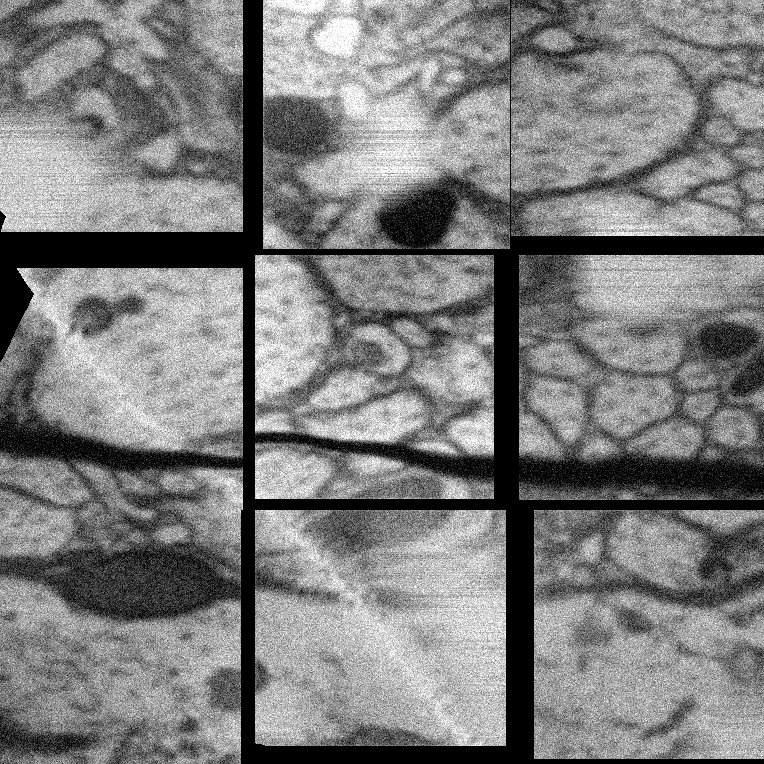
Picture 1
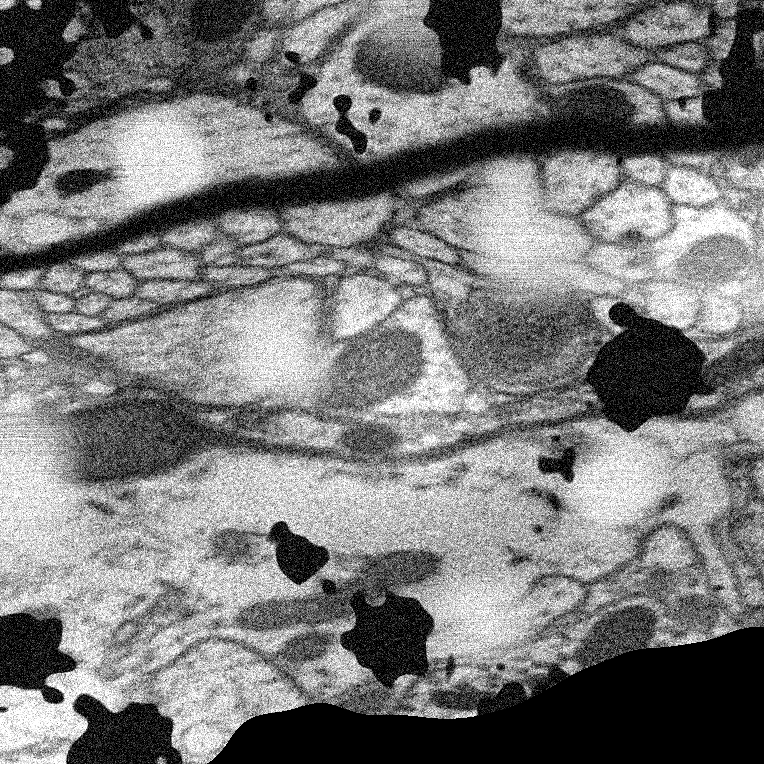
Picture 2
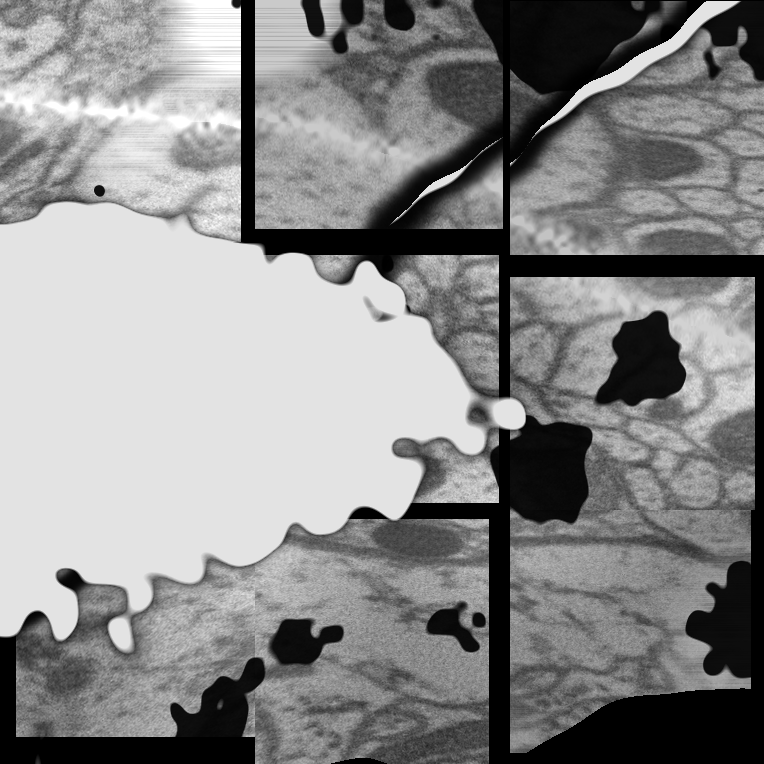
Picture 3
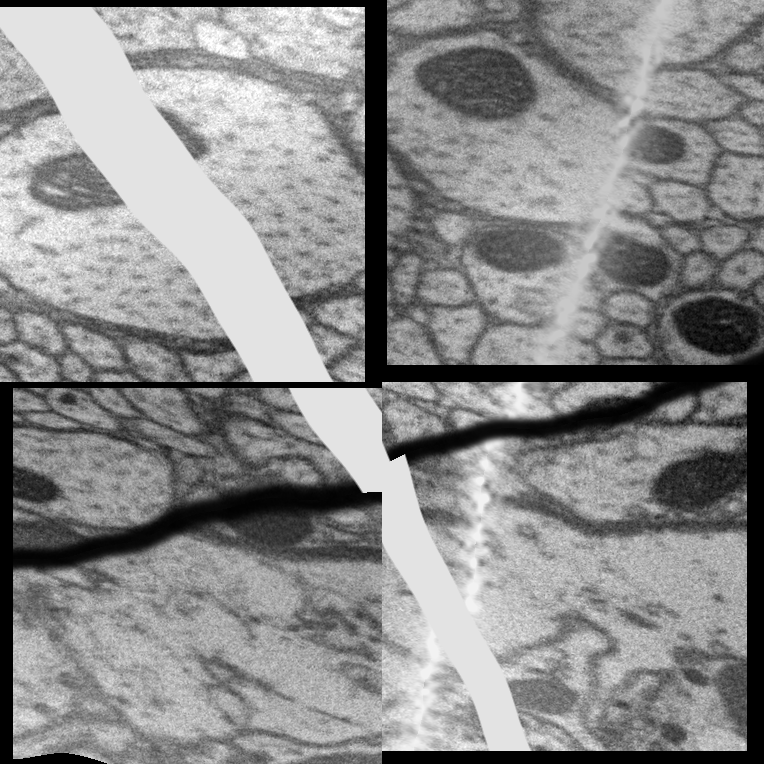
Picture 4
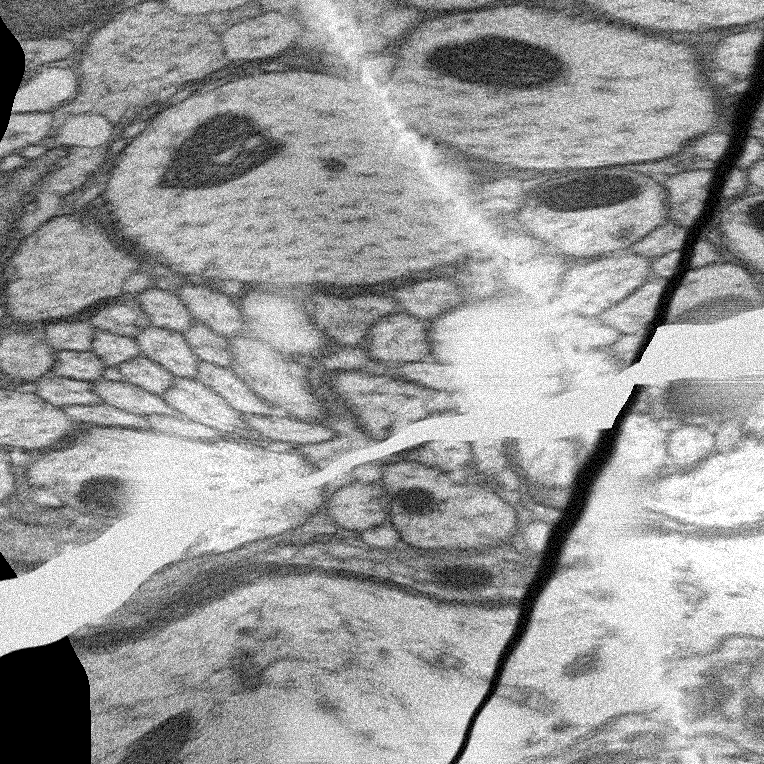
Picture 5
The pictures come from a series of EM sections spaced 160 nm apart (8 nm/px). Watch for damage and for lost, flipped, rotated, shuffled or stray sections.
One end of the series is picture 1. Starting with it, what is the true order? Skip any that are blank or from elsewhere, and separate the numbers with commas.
1, 2, 3, 4, 5

